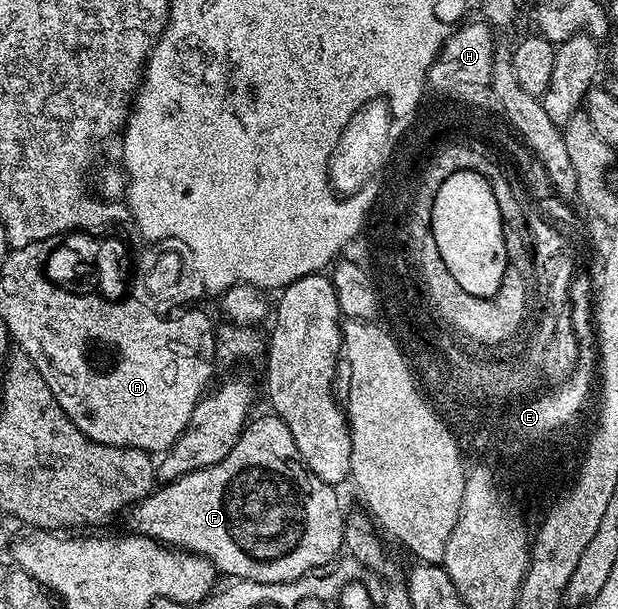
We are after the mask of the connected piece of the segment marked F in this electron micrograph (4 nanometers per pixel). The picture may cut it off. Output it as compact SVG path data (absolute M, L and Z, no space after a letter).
M257 417L248 420L233 451L221 463L160 484L148 497L131 506L130 532L208 557L220 574L228 573L228 578L240 581L289 583L327 567L322 565L329 564L344 548L345 509L339 506L336 486L326 485L303 464L298 445L280 417Z

